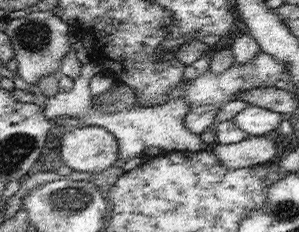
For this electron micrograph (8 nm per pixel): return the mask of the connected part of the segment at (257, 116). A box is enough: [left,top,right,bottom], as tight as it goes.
[233,105,283,135]

